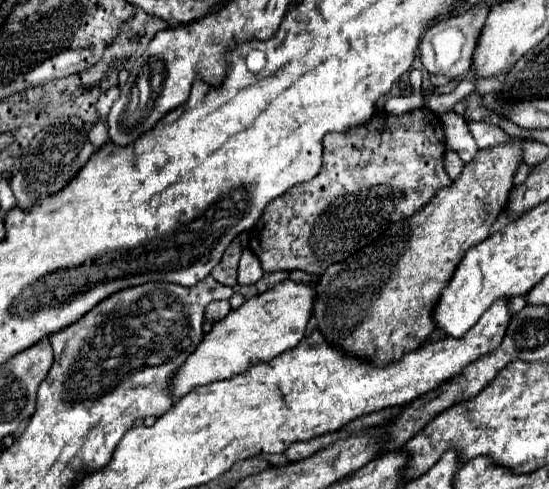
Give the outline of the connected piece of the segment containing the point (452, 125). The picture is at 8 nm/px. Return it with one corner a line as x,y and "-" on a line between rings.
449,111
449,113
441,115
441,123
443,123
443,129
445,129
447,147
455,149
457,155
463,159
463,163
473,161
473,157
477,155
479,147
477,147
475,139
471,137
471,133
467,131
465,117

